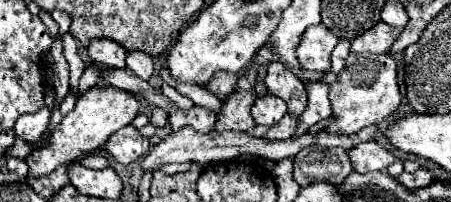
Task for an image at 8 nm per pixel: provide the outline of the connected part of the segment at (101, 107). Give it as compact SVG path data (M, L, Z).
M112 85L106 87L92 87L86 93L82 93L76 101L76 107L62 119L58 129L50 135L50 143L42 149L36 149L26 161L30 165L30 173L40 177L52 173L58 165L64 165L68 161L76 161L82 157L82 153L92 153L100 149L116 129L122 129L124 125L130 125L134 117L140 113L142 101L136 93L130 93L126 89L118 89Z

